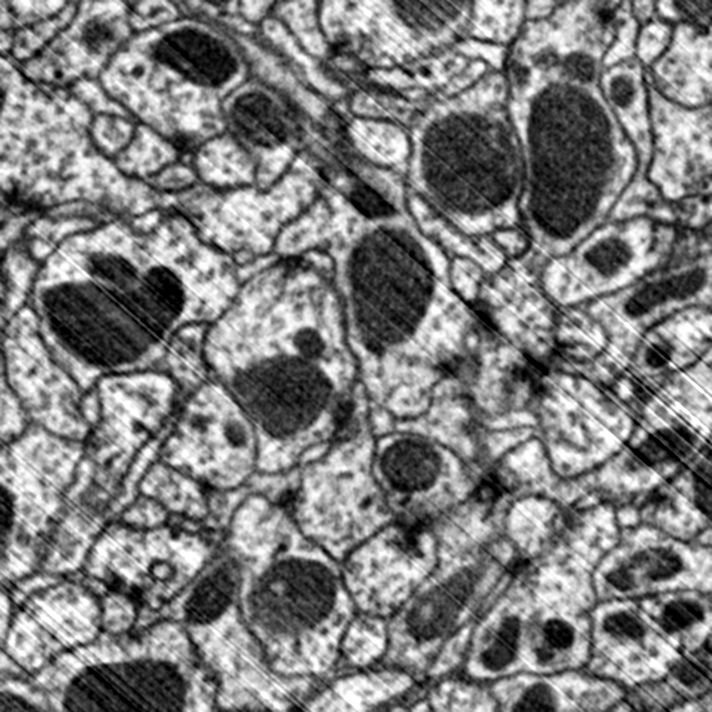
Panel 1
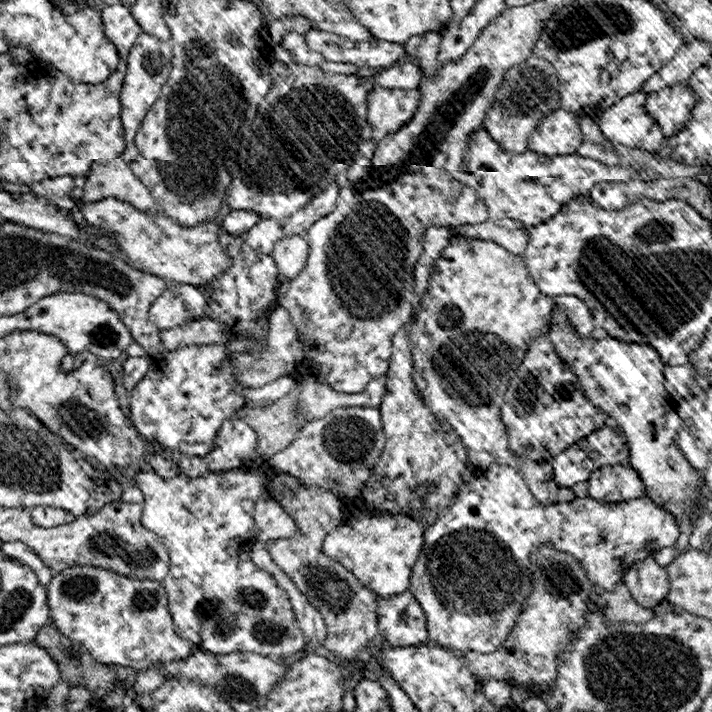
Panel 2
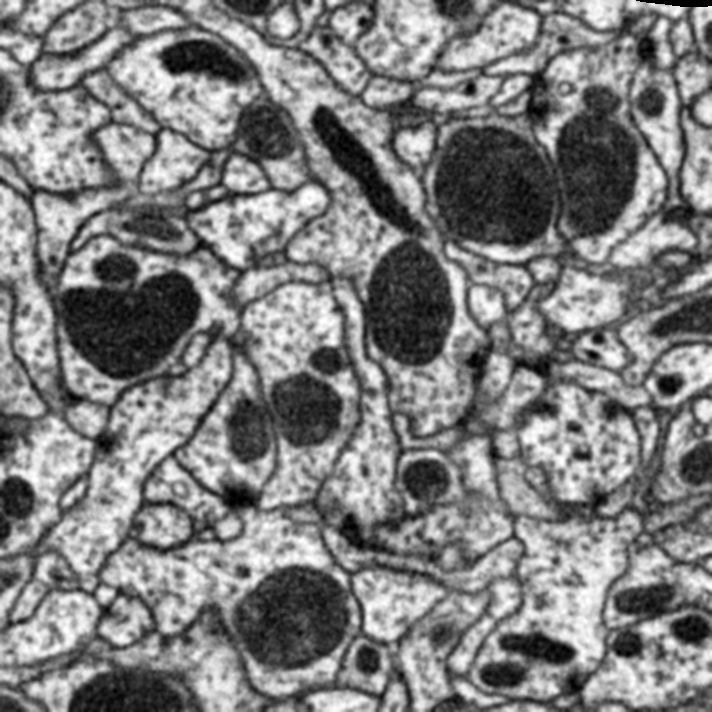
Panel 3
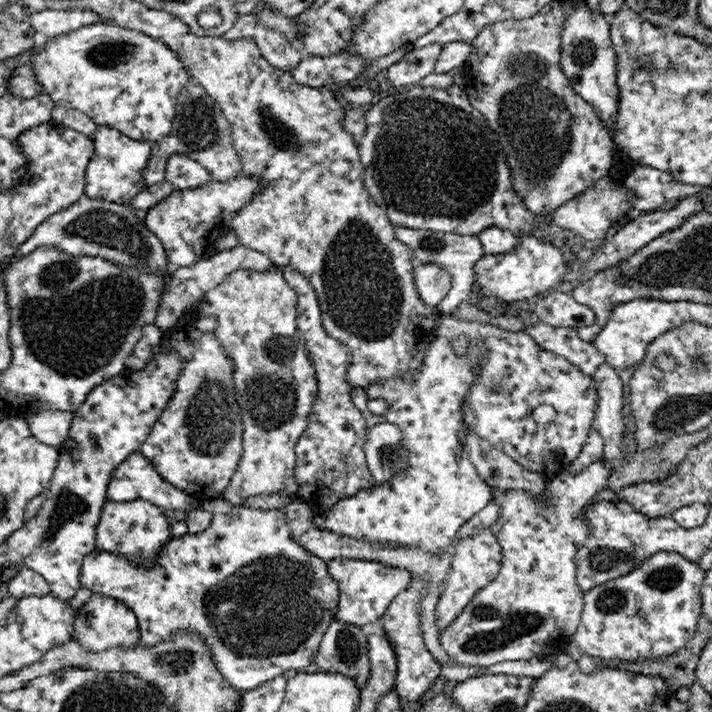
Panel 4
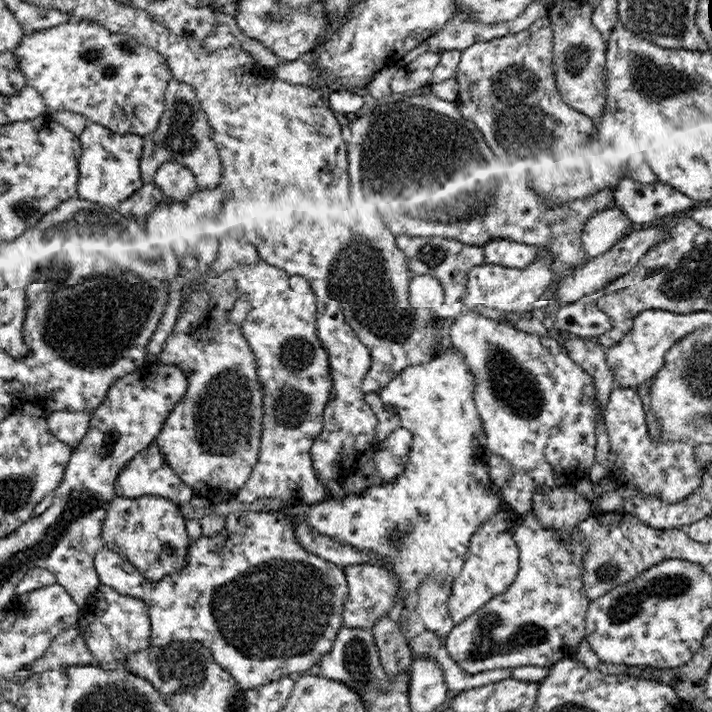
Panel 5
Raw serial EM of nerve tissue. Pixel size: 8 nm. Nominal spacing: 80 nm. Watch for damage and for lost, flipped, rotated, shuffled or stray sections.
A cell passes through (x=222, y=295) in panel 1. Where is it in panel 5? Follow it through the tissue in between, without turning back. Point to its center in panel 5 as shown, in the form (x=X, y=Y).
(x=90, y=319)

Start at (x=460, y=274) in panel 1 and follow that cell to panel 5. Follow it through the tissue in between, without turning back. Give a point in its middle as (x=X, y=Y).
(x=425, y=296)

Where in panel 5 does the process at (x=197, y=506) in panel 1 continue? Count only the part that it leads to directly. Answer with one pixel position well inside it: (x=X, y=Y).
(x=147, y=474)

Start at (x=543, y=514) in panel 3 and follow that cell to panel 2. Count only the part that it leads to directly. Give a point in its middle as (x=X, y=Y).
(x=276, y=427)

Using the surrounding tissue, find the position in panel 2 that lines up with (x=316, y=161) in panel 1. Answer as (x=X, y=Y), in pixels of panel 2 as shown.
(x=461, y=134)

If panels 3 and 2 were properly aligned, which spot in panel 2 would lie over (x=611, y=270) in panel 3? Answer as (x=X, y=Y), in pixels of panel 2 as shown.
(x=166, y=224)

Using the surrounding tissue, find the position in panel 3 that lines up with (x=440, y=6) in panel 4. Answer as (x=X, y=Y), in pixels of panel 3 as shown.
(x=512, y=35)

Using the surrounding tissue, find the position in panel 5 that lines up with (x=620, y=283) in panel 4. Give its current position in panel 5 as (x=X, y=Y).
(x=639, y=293)

